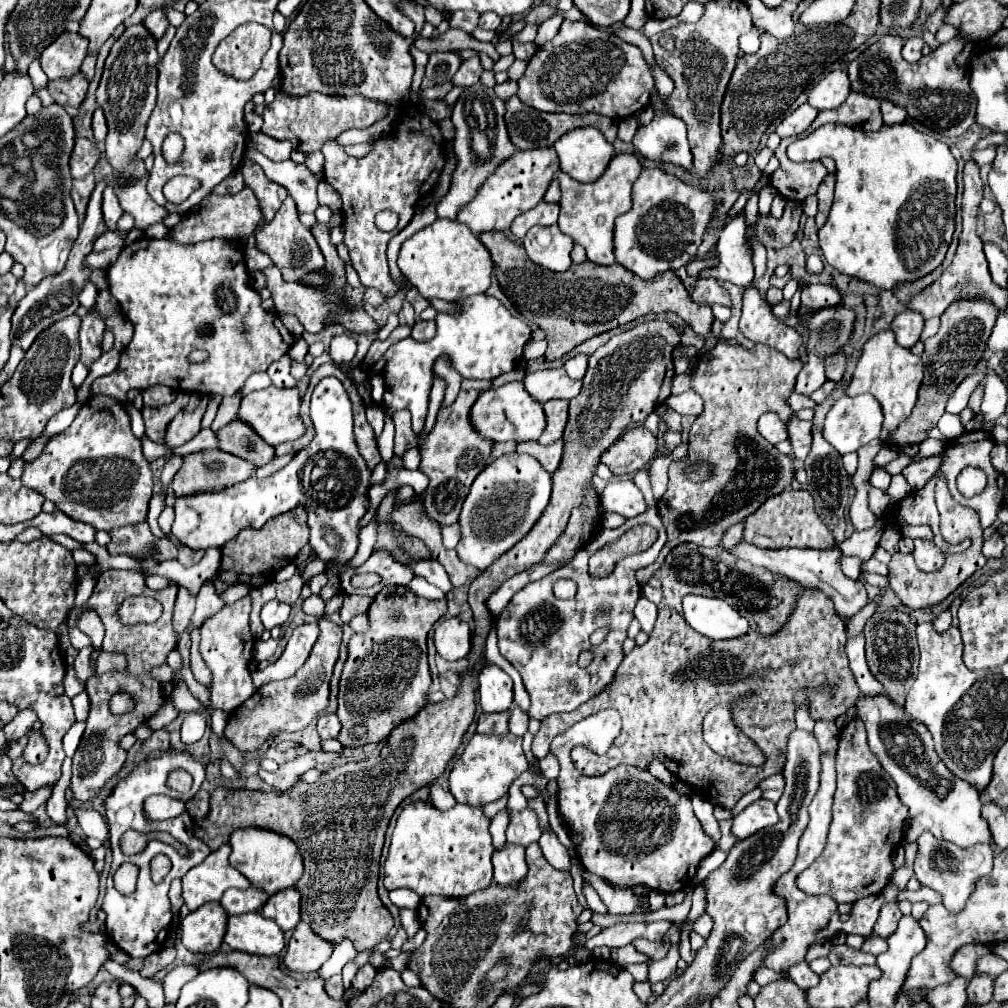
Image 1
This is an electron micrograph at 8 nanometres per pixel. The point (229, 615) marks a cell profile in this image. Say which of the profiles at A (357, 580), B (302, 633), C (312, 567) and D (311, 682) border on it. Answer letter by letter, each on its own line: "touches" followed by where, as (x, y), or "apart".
A: apart
B: touches (252, 680)
C: apart
D: touches (244, 702)

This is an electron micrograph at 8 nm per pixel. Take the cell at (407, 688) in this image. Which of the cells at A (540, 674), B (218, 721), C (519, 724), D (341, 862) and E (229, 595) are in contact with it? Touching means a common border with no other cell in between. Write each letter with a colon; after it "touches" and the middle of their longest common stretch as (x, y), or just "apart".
A: apart
B: apart
C: apart
D: touches (406, 719)
E: apart

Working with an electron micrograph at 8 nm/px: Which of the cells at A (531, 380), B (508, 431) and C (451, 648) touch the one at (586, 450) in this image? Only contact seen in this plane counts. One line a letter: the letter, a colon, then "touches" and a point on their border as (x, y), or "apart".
A: touches (578, 392)
B: apart
C: touches (471, 644)

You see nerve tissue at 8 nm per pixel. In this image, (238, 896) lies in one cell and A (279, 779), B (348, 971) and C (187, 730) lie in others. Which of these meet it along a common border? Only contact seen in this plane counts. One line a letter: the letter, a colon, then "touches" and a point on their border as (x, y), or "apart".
A: apart
B: apart
C: apart

